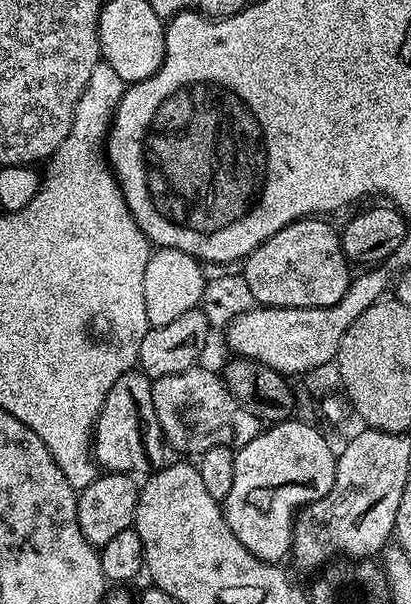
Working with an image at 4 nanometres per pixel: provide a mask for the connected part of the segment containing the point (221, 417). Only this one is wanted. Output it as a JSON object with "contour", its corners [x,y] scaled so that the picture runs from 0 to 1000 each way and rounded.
{"contour":[[[477,604],[465,613],[372,627],[372,634],[370,669],[380,675],[380,695],[389,695],[394,724],[401,725],[404,737],[416,747],[436,745],[443,750],[436,753],[487,755],[506,748],[506,742],[538,738],[577,742],[623,728],[623,722],[633,722],[640,715],[637,694],[613,689],[613,682],[603,682],[603,675],[594,675],[594,669],[584,669],[584,662],[574,662],[564,649],[555,649],[550,631],[540,627],[538,618],[499,614],[496,609]]]}

